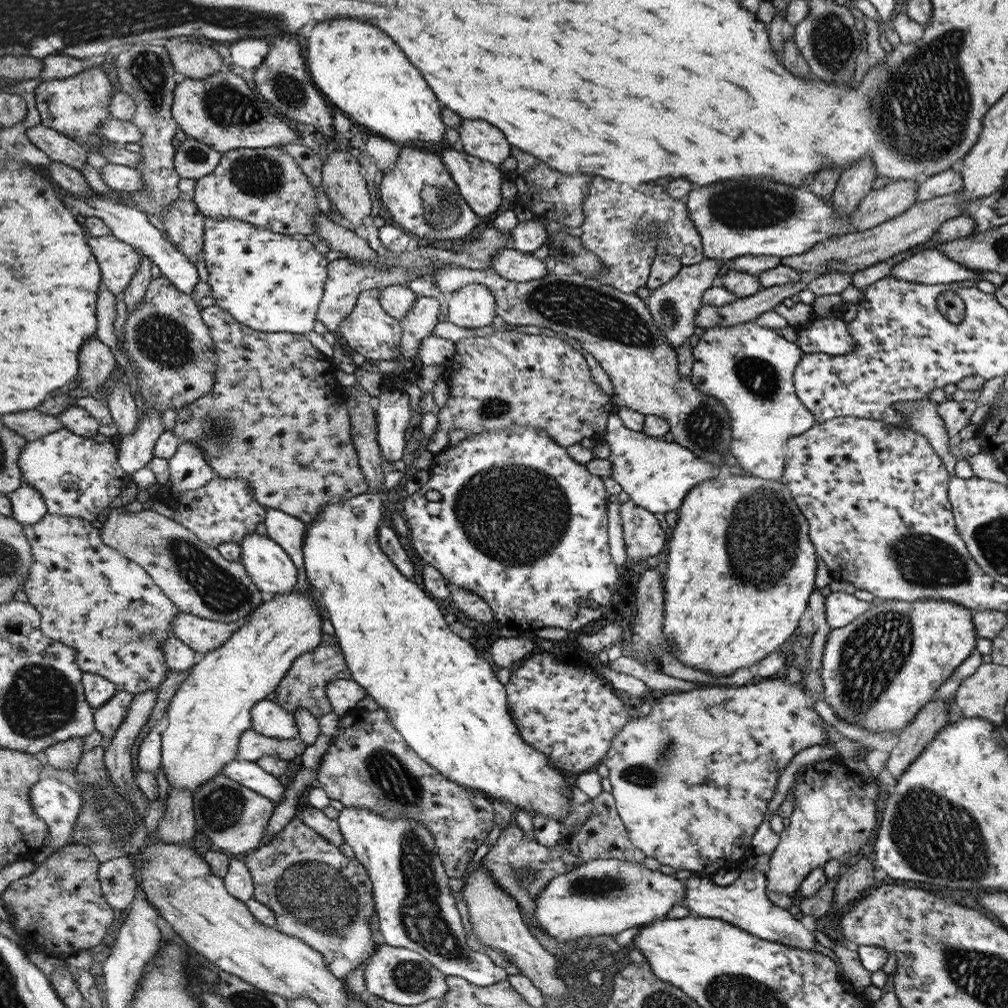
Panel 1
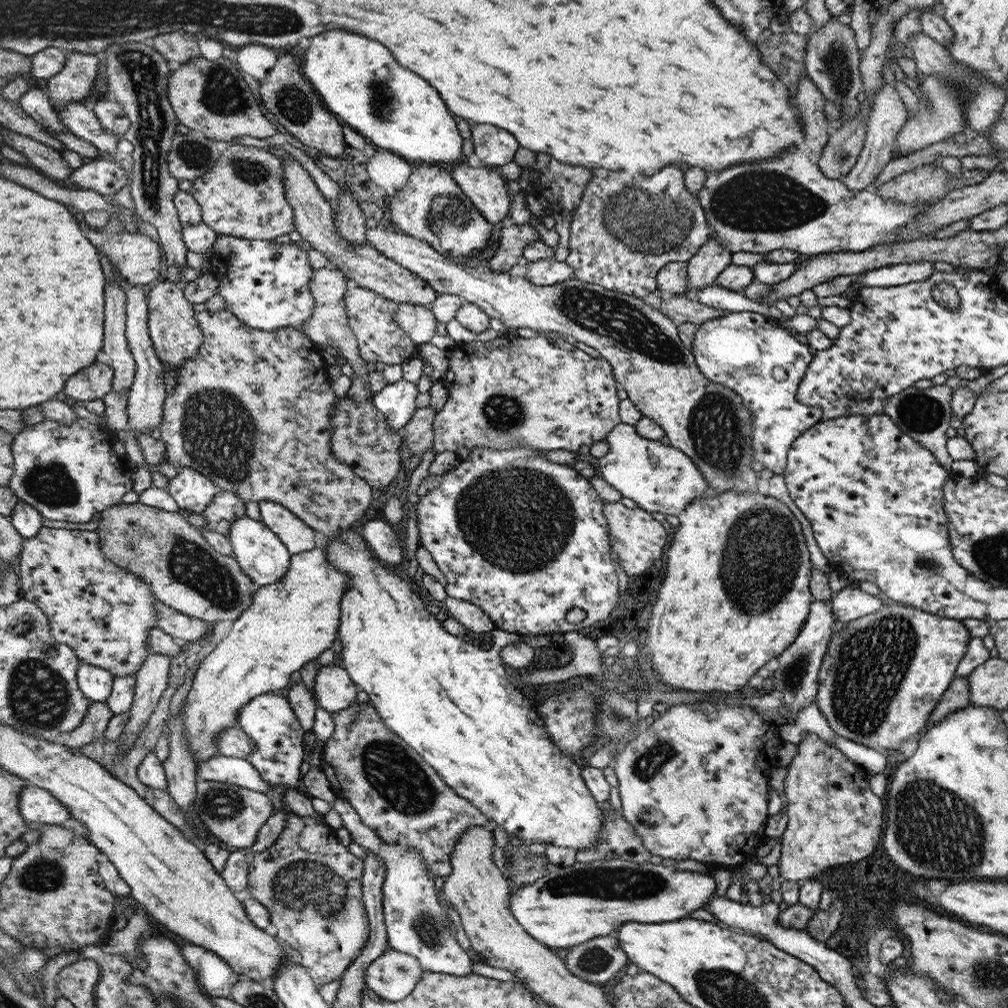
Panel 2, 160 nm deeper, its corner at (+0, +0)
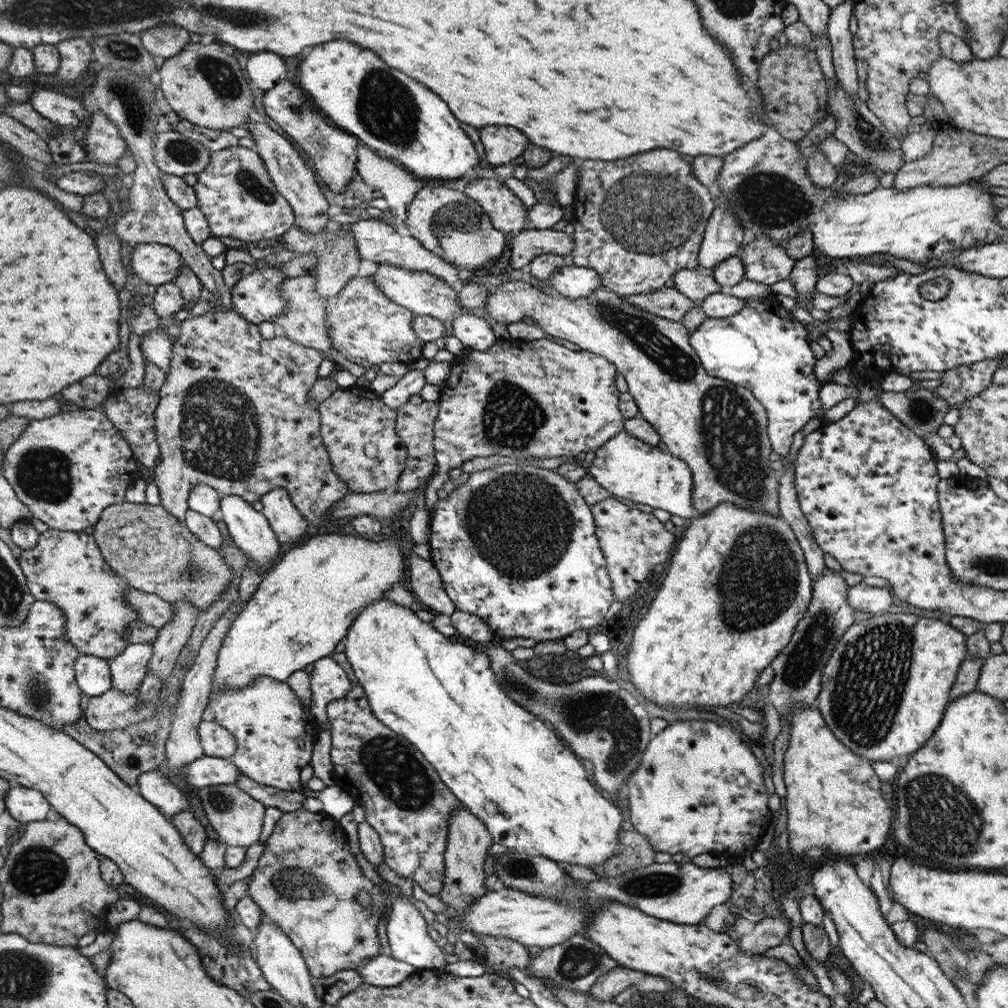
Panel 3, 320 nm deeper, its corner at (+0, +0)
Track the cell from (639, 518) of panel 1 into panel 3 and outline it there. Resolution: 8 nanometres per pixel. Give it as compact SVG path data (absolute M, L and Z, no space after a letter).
M606 498L594 504L593 516L598 516L598 540L602 540L602 552L605 552L606 564L614 572L613 597L624 604L638 588L640 582L654 570L656 564L664 564L670 558L674 546L674 534L664 528L664 523L654 518L653 513L644 513L614 498Z

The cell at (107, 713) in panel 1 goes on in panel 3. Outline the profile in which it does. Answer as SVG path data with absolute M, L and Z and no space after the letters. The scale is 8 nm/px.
M130 643L120 655L108 660L113 687L127 695L138 691L149 670L152 653L153 643Z

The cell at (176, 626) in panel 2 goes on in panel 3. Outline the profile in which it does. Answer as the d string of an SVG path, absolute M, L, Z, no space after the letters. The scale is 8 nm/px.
M128 587L125 599L129 601L140 621L160 629L173 619L173 605L154 593Z

